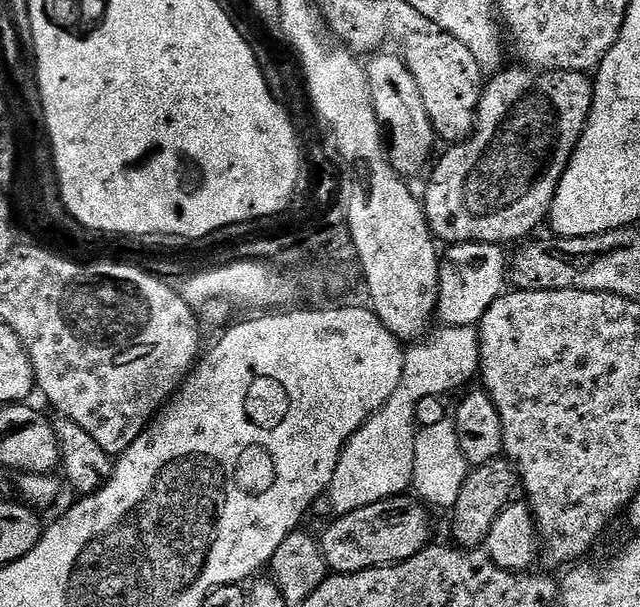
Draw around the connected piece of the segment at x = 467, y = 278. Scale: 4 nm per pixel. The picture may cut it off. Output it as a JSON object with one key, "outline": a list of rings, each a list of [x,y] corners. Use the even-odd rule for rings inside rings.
{"outline":[[[459,242],[440,255],[436,321],[441,326],[477,326],[481,317],[507,290],[507,254],[491,242]]]}

